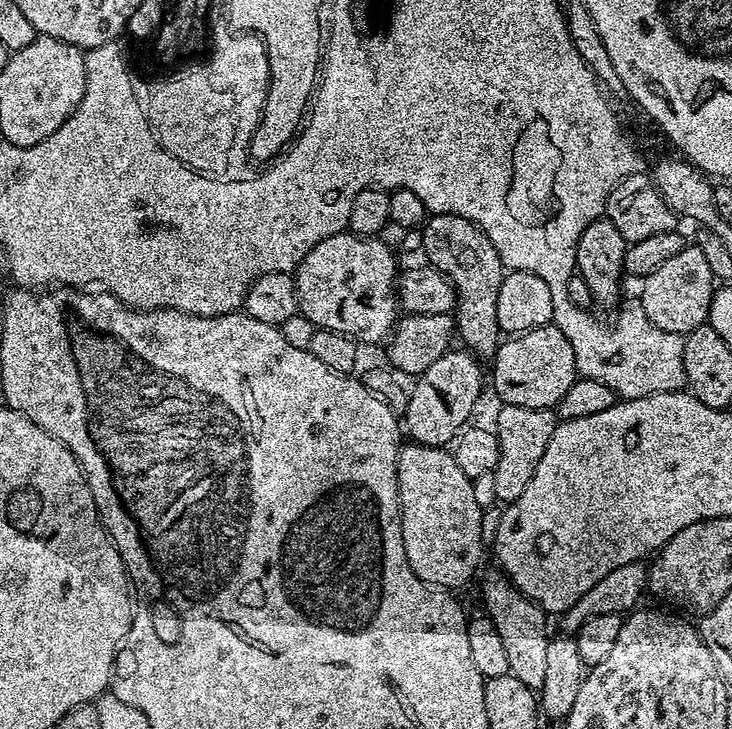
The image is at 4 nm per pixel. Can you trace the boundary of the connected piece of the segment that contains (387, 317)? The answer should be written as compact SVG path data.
M351 230L322 238L322 242L302 258L294 273L299 315L310 318L317 328L338 330L361 345L387 341L398 319L398 267L394 248L392 253L391 246L382 241L374 236L357 236Z

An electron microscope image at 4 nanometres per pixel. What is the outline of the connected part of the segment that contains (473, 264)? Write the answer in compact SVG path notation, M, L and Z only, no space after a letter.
M458 214L429 215L425 219L423 255L428 255L427 263L438 269L456 287L456 336L465 349L481 362L491 362L502 343L502 333L498 326L498 290L502 286L506 269L494 242L474 222Z

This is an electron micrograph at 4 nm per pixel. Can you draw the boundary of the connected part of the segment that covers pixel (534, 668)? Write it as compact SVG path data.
M496 572L490 573L480 588L481 594L484 595L483 611L494 622L498 638L502 638L508 675L518 678L518 682L522 682L528 688L539 690L546 670L546 646L550 639L549 617L533 600L526 599L507 576Z

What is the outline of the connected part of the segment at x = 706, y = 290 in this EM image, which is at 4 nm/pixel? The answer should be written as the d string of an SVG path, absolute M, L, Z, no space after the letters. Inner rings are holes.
M686 246L682 250L682 254L674 254L674 258L662 262L662 266L658 266L658 270L654 270L654 274L643 277L641 284L644 285L640 288L639 311L644 312L646 318L650 318L650 322L654 322L654 326L658 326L658 330L686 334L706 323L714 291L714 281L710 265L706 262L706 257L702 255L702 250L698 250L695 246Z

